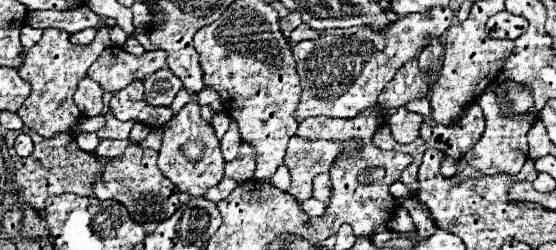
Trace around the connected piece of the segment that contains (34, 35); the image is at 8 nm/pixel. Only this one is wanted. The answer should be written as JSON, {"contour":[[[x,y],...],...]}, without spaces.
{"contour":[[[23,26],[23,30],[21,30],[21,44],[25,48],[31,48],[31,46],[35,46],[41,40],[41,36],[43,36],[43,30],[35,30],[31,26]]]}

